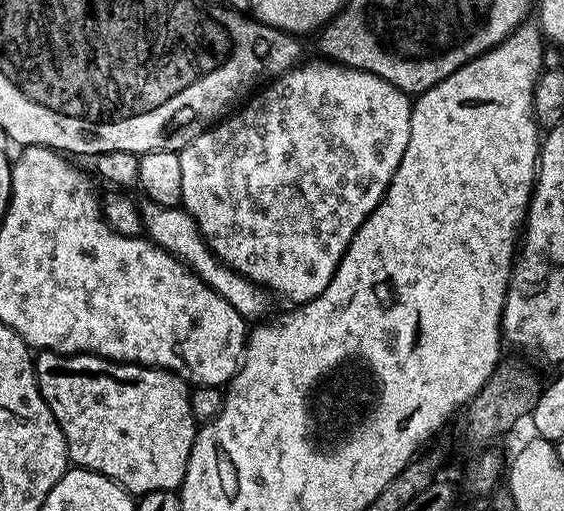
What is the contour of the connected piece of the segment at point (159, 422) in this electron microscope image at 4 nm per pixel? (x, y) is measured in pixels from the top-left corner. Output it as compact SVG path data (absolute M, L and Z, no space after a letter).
M40 351L34 362L37 386L57 426L61 426L61 434L65 434L67 458L72 465L100 472L132 494L153 490L173 492L183 485L197 431L188 381L166 368L121 364L100 356L62 356Z

